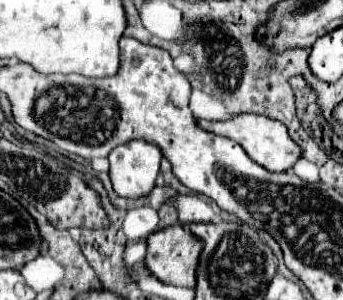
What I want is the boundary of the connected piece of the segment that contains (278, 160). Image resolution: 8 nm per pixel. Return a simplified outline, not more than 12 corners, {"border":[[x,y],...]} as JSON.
{"border":[[258,114],[196,120],[232,138],[272,172],[290,170],[300,148],[284,124]]}

